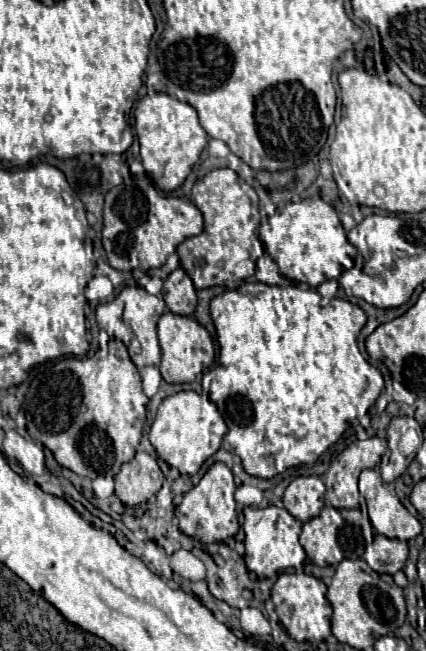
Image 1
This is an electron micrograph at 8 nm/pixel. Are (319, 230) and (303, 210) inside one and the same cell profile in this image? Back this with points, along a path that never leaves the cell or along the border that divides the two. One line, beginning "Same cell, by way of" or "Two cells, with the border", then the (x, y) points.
Same cell, by way of (315, 231)

